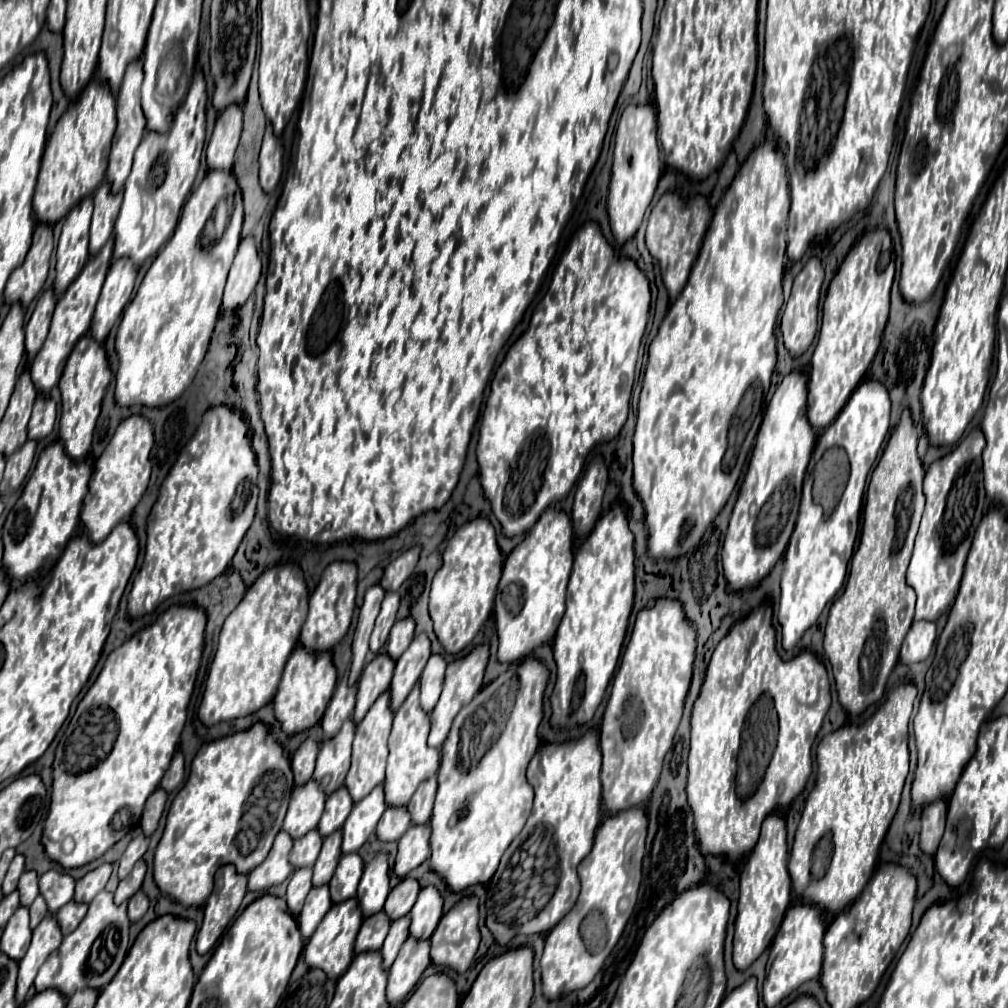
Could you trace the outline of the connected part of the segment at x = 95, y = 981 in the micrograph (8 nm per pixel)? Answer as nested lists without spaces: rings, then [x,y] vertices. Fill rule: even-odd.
[[[100,892],[88,906],[88,914],[80,922],[80,926],[64,936],[60,948],[58,948],[58,958],[60,958],[60,968],[52,976],[50,982],[46,982],[44,988],[52,986],[60,990],[66,998],[70,998],[76,990],[82,988],[92,988],[92,990],[102,990],[118,972],[122,966],[126,954],[128,954],[128,916],[126,916],[126,904],[116,906],[112,902],[110,892]]]

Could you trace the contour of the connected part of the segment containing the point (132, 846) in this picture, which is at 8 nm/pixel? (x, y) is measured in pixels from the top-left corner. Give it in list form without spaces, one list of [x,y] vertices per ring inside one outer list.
[[[138,836],[138,838],[134,838],[134,840],[128,844],[126,852],[122,854],[120,868],[118,868],[120,880],[124,880],[124,878],[132,872],[132,866],[144,856],[146,850],[148,850],[148,838],[146,838],[146,836]]]

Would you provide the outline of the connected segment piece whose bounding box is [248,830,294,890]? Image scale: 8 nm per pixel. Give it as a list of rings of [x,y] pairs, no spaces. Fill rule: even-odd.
[[[284,830],[278,832],[278,838],[274,840],[274,846],[266,860],[248,874],[248,890],[268,890],[270,886],[282,884],[294,872],[288,862],[292,844],[294,842],[290,834],[286,834]]]

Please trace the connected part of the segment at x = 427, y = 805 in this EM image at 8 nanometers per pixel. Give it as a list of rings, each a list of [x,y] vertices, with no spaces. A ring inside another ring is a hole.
[[[436,778],[426,780],[414,794],[414,798],[408,804],[408,812],[412,818],[412,824],[428,824],[432,818],[432,806],[434,806],[434,796],[436,796]]]

